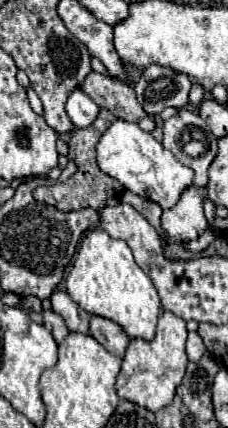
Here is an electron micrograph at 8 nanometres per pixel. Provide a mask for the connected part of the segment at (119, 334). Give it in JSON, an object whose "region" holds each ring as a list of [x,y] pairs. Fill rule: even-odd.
{"region":[[[91,316],[91,336],[99,344],[103,344],[111,354],[115,354],[119,358],[125,356],[125,348],[129,346],[129,336],[113,320],[107,320],[101,316]]]}

